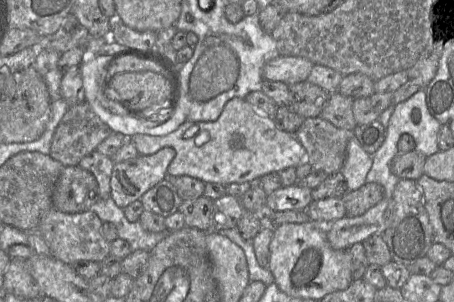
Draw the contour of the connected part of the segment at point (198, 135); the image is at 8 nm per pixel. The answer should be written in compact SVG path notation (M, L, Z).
M245 98L228 101L215 121L186 121L165 136L134 135L128 140L133 142L139 155L151 155L162 148L173 148L176 154L167 169L167 177L186 175L204 183L228 185L248 182L307 162L306 150L295 135L279 129L272 117L263 114Z

